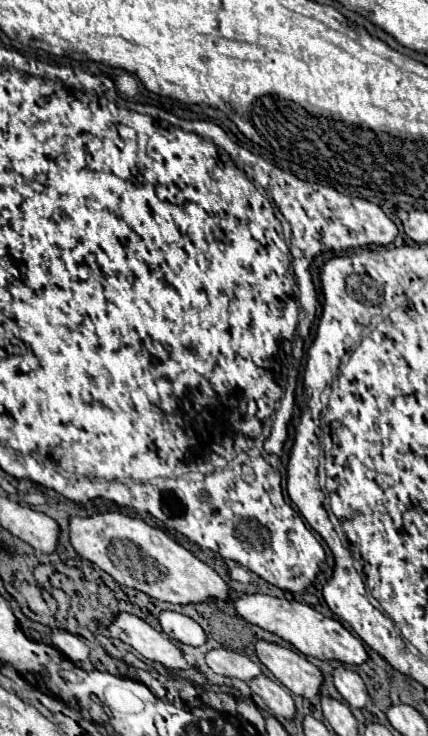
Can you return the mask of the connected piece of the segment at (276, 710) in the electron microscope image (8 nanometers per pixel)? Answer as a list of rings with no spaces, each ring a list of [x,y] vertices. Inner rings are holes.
[[[260,675],[252,681],[248,681],[248,687],[266,701],[266,705],[270,707],[270,713],[274,717],[284,717],[284,719],[296,717],[296,707],[294,707],[292,695],[276,681],[270,681],[266,675]]]

